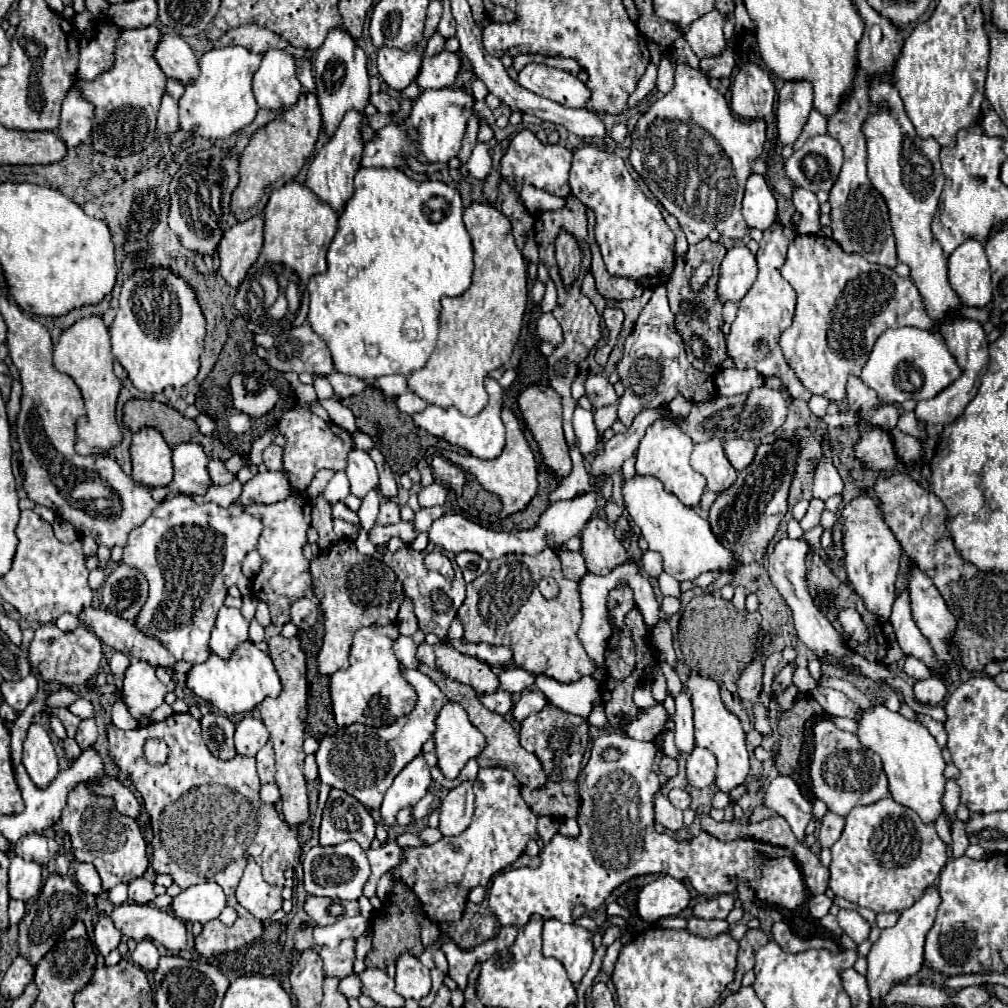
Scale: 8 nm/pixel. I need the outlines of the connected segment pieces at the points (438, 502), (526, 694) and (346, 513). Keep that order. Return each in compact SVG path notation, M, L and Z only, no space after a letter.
M438 482L422 488L422 492L418 494L418 500L420 500L420 506L422 508L428 508L428 506L442 506L444 500L446 500L446 488Z
M524 690L522 694L520 694L520 700L514 704L514 718L519 723L522 720L526 720L530 714L534 714L534 712L540 712L544 706L546 706L546 696L542 694L542 692L538 692L538 690Z
M342 502L332 506L332 518L342 518L342 520L348 520L348 522L358 526L358 516L346 504L342 504Z

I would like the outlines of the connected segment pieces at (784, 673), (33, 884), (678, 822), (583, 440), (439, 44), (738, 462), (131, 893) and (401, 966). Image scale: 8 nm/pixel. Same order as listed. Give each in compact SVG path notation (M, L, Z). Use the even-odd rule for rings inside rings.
M790 662L790 664L786 664L786 666L774 676L774 682L772 682L772 700L778 700L778 696L780 696L788 686L792 686L794 670L796 670L796 662Z
M20 856L10 862L10 882L8 892L12 900L30 900L40 892L42 886L42 870L36 862L26 862Z
M662 794L656 796L656 822L660 822L664 828L668 828L668 830L672 830L672 832L676 832L676 830L680 830L680 828L684 826L684 822L682 822L682 812L676 810L676 808L668 802L668 798L662 796Z
M576 406L572 422L574 422L574 432L578 436L578 442L580 442L580 454L584 458L588 458L590 454L596 452L596 446L598 446L592 414L588 410L584 410L582 406Z
M434 32L430 38L428 38L428 44L426 44L426 56L436 56L436 54L440 54L442 50L444 50L444 36L442 34L438 34L438 32Z
M734 438L724 444L724 452L730 460L730 464L740 472L744 470L756 456L756 444L744 438Z
M136 878L128 886L128 900L136 904L150 904L156 898L154 894L154 882L148 882L144 878Z
M402 954L396 962L396 992L414 1000L430 992L430 970L412 954Z

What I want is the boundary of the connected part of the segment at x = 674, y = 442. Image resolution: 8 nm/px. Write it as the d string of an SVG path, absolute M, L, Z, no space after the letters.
M656 420L648 426L646 436L640 440L640 446L636 450L636 474L652 474L660 478L664 490L672 492L684 506L698 506L702 492L706 490L706 482L704 476L694 472L690 466L692 444L694 442L686 432L682 432L680 426L670 420Z

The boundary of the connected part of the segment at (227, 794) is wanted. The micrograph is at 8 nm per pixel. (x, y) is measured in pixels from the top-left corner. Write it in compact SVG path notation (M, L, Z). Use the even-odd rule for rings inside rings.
M172 714L162 722L138 726L134 730L120 730L114 724L108 724L106 736L110 760L128 780L132 780L150 814L154 832L152 868L156 874L172 876L182 890L202 882L216 882L222 886L228 906L238 912L232 926L224 926L218 920L206 922L196 936L196 950L202 956L214 956L238 950L260 938L264 934L262 920L248 914L248 910L236 902L234 890L248 858L258 860L268 884L282 888L284 870L298 858L300 844L296 830L290 830L286 822L280 820L274 804L260 800L260 778L256 774L254 758L236 756L224 762L210 754L200 734L200 722L190 714ZM150 738L164 740L170 748L166 764L154 766L144 758L144 744Z

